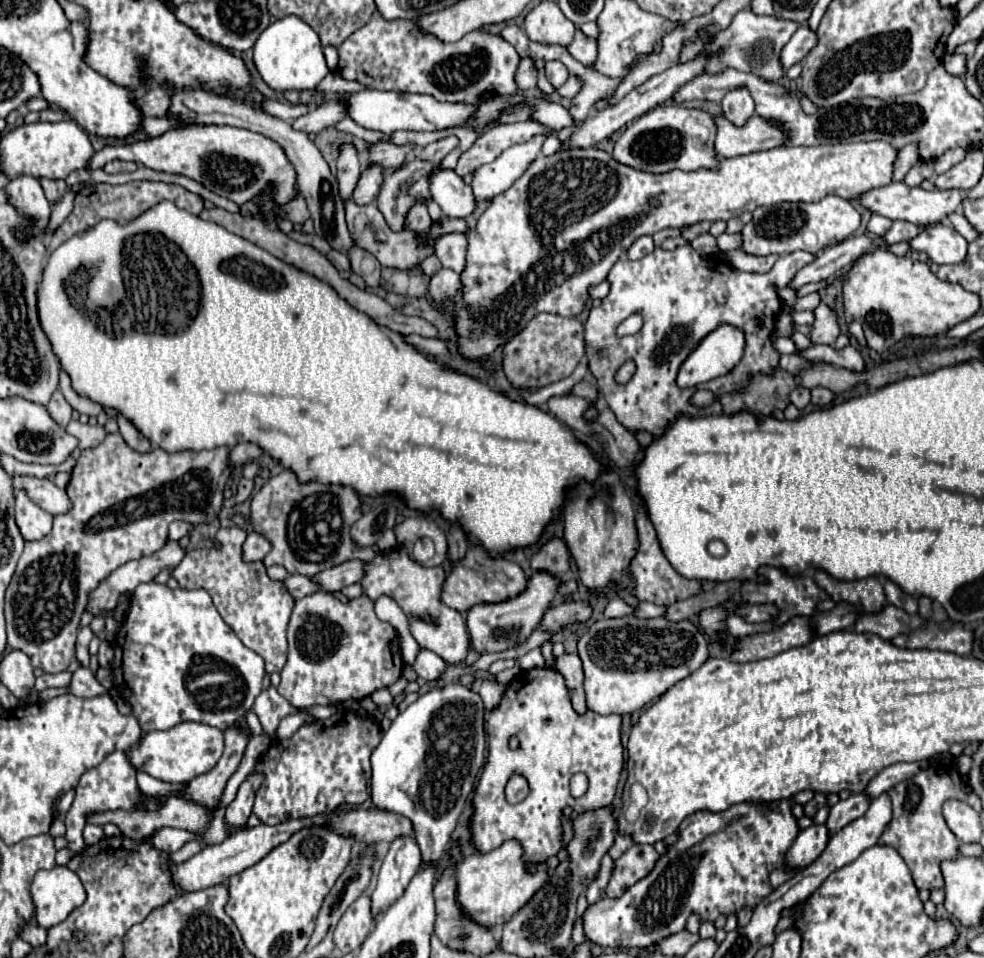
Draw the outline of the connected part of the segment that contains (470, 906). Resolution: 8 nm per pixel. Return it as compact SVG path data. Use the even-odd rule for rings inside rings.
M507 841L491 853L473 853L457 865L457 903L471 921L493 931L495 927L505 925L543 887L547 881L547 865L539 865L539 873L533 875L525 871L521 857L521 845L517 841Z

